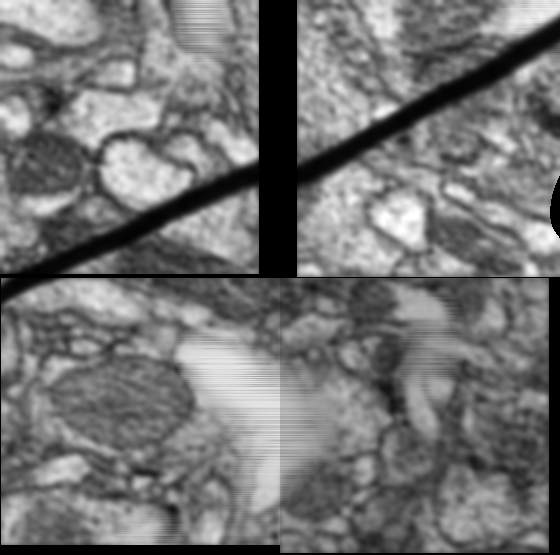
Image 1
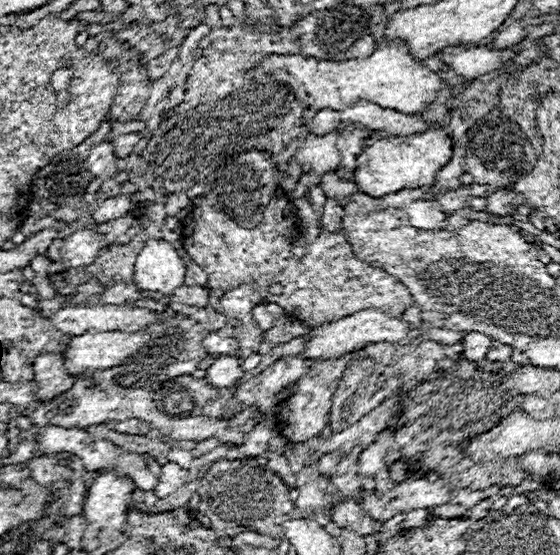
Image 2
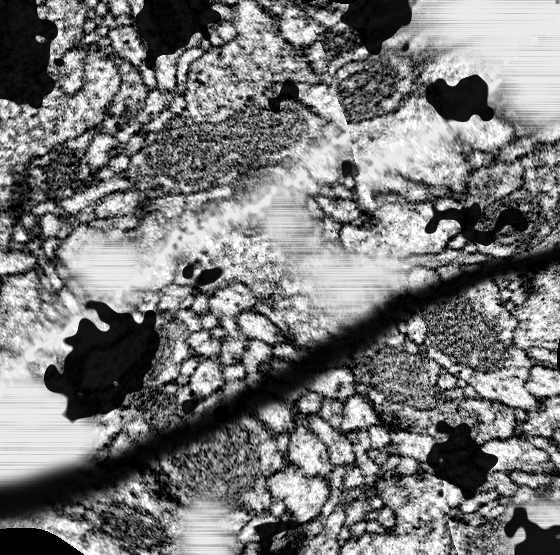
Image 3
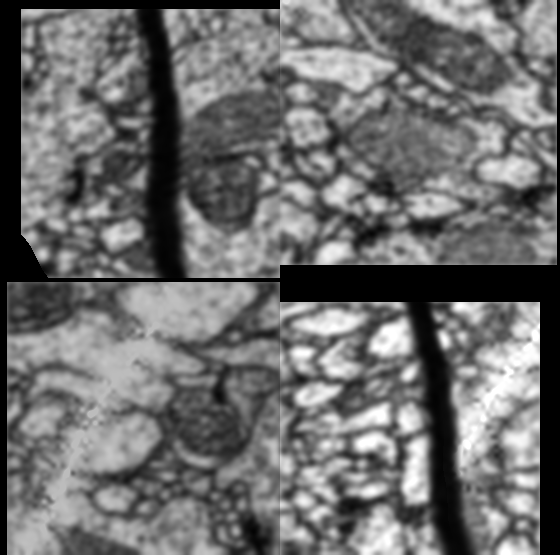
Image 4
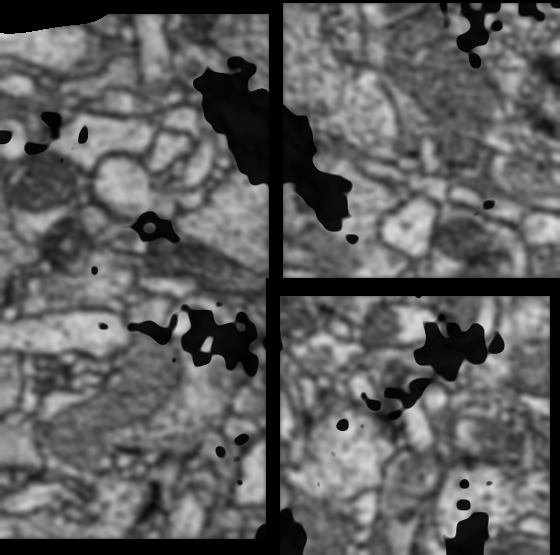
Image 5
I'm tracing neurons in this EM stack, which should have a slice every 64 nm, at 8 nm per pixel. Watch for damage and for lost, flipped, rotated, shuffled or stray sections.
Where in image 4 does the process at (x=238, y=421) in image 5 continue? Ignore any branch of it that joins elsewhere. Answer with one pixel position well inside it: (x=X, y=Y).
(x=286, y=172)

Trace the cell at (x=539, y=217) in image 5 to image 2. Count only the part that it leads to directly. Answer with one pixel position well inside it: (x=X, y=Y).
(x=80, y=250)

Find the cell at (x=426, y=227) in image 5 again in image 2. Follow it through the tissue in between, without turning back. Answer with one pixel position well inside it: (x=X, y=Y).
(x=158, y=269)

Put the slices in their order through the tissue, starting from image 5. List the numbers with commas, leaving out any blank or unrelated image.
5, 1, 4, 3, 2

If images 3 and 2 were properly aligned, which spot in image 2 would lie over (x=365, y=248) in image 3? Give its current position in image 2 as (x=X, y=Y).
(x=367, y=225)

